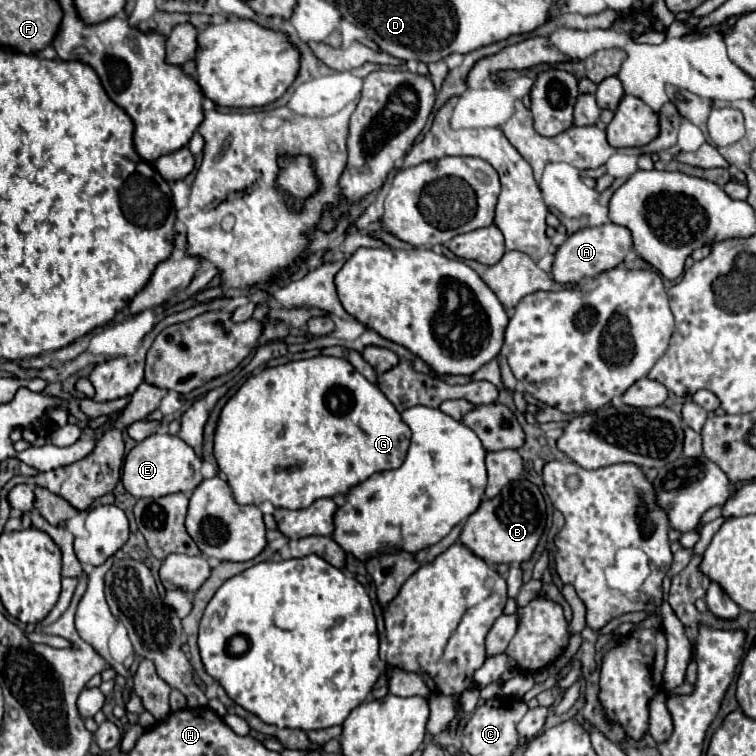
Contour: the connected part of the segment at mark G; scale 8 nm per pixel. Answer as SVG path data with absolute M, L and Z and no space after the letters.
M334 356L292 360L250 376L224 404L214 432L214 458L220 472L228 474L234 500L242 506L270 502L288 510L308 508L324 496L346 494L348 488L374 472L398 468L406 458L408 446L410 428L378 386L370 384L348 360Z

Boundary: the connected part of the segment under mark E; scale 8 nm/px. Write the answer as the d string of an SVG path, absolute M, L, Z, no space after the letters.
M164 430L138 442L128 452L122 466L122 484L134 498L162 498L172 492L190 494L200 482L200 458L184 440L180 440L178 436L170 436Z

